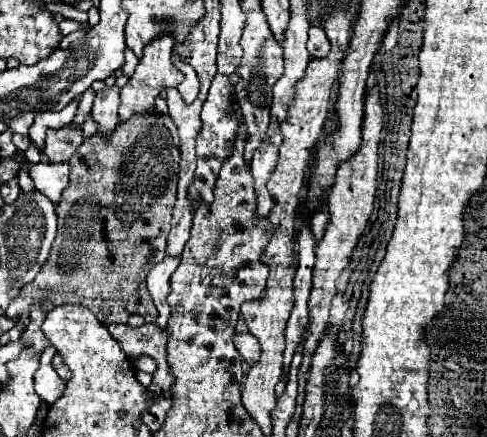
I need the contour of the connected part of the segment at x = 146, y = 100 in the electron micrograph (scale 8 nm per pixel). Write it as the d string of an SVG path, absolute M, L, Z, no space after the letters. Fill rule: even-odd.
M162 35L156 41L152 41L150 45L146 45L144 49L144 57L140 59L134 75L128 79L128 83L120 89L120 107L118 107L118 115L120 115L120 123L128 121L134 115L146 115L154 111L154 99L158 97L158 93L162 89L168 87L176 87L184 75L172 65L170 61L170 53L174 47L174 39L170 35Z

